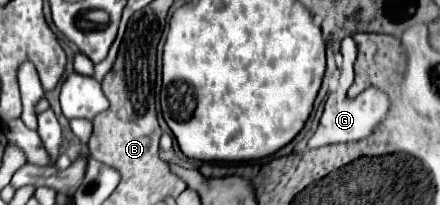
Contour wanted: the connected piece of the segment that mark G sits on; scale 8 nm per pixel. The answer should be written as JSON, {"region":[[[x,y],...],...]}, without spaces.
{"region":[[[344,37],[342,39],[342,45],[340,45],[340,53],[342,53],[343,63],[340,67],[340,85],[336,91],[332,91],[324,103],[324,113],[320,117],[320,125],[316,129],[316,133],[312,135],[312,139],[308,141],[308,147],[316,149],[316,147],[322,147],[322,145],[330,145],[330,143],[346,143],[346,141],[358,141],[358,139],[364,139],[372,133],[372,129],[378,125],[378,121],[382,121],[380,113],[370,113],[368,107],[362,107],[362,95],[358,95],[356,99],[348,99],[346,91],[352,83],[352,77],[354,77],[354,61],[356,61],[356,45],[350,37]]]}

